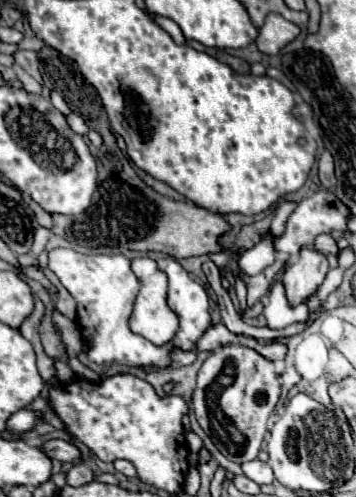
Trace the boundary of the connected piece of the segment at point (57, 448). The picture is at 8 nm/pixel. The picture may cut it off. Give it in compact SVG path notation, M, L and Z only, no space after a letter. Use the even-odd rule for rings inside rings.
M51 439L51 441L45 441L41 445L43 453L51 459L57 459L57 461L77 461L81 455L79 455L79 449L69 443L69 441L59 441L59 439Z

